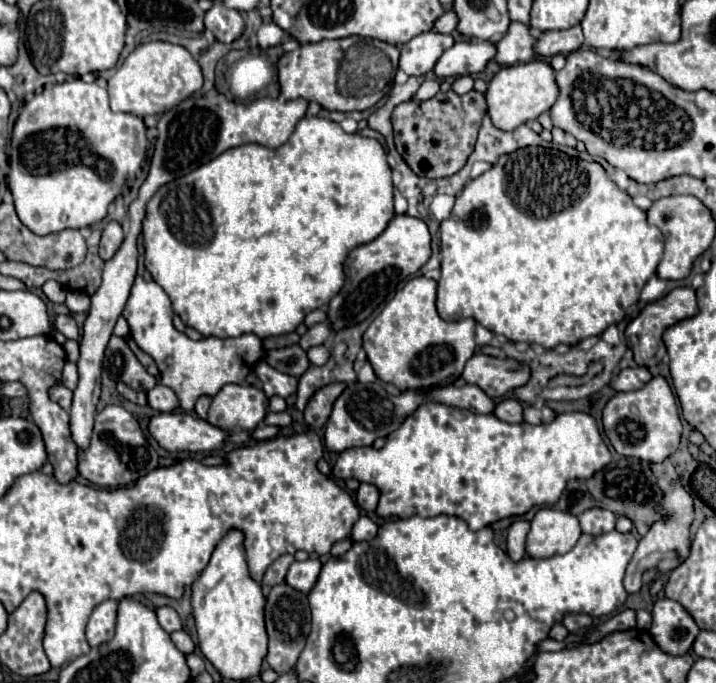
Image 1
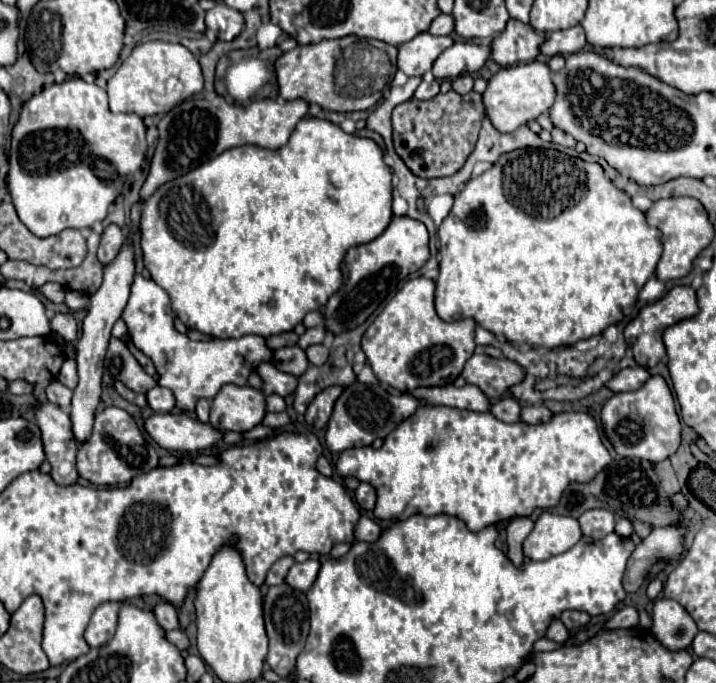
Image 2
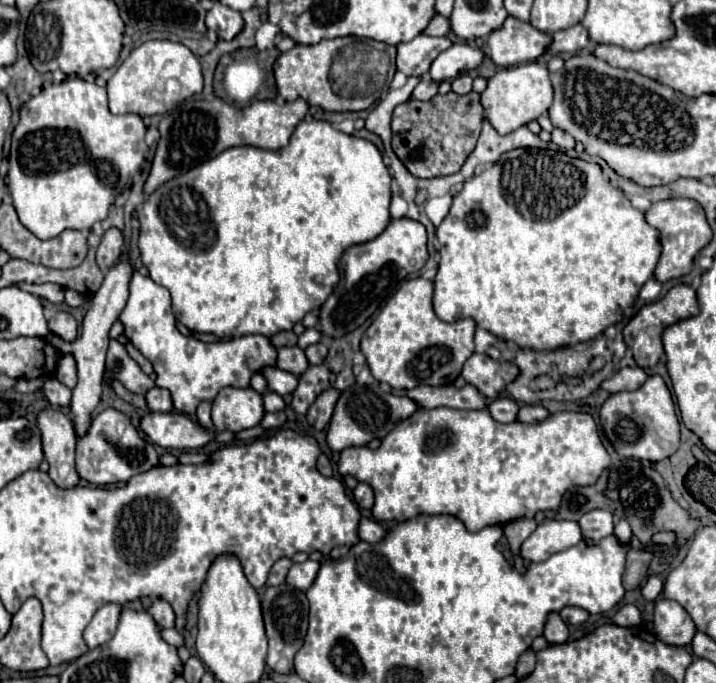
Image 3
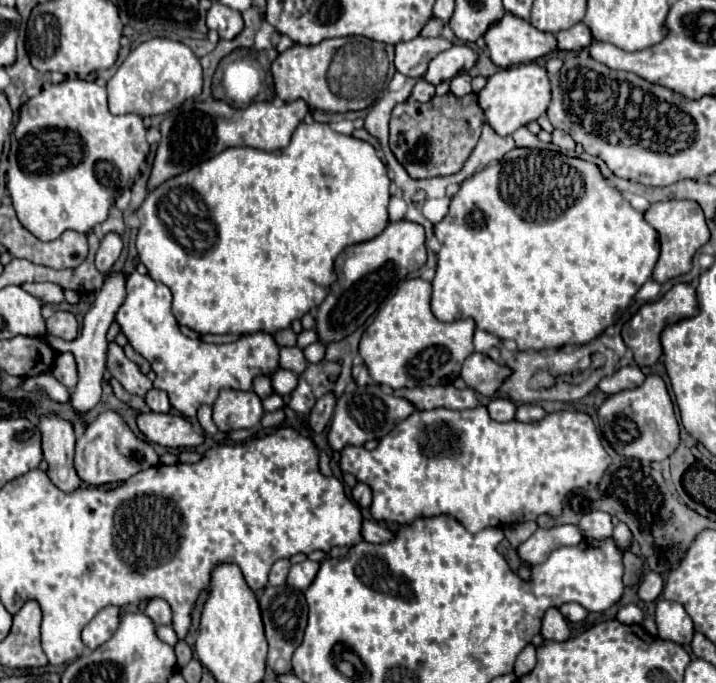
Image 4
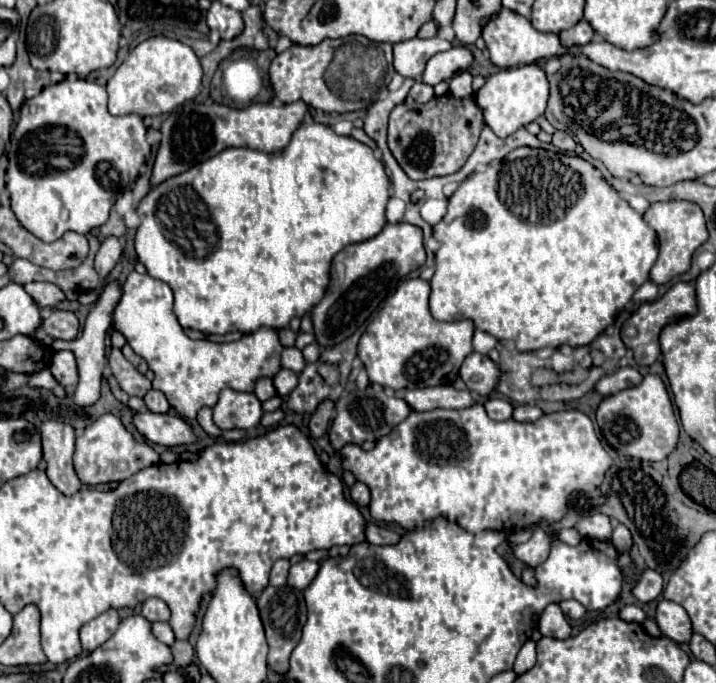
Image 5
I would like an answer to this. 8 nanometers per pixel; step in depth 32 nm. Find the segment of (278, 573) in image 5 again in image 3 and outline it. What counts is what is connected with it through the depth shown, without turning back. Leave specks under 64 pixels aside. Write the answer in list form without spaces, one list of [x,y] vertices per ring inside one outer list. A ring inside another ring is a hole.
[[[280,558],[280,560],[272,566],[266,584],[268,584],[268,586],[278,586],[278,584],[282,584],[282,582],[286,580],[286,574],[288,574],[290,566],[292,566],[292,560],[290,560],[290,558]]]

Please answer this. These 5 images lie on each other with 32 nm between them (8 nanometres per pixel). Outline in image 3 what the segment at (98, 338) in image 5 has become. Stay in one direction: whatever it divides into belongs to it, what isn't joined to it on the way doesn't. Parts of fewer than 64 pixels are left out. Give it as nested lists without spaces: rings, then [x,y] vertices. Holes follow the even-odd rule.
[[[122,254],[114,266],[110,266],[104,274],[104,282],[100,286],[100,290],[92,296],[90,300],[90,308],[84,316],[84,328],[82,328],[82,334],[80,338],[76,338],[74,342],[64,342],[64,340],[58,340],[54,334],[48,334],[46,340],[58,348],[60,352],[64,354],[72,354],[78,362],[78,384],[74,388],[74,394],[72,394],[72,404],[70,404],[70,410],[72,410],[72,416],[74,416],[74,428],[76,428],[76,434],[78,436],[84,436],[88,434],[90,430],[90,424],[92,424],[92,412],[94,408],[98,406],[100,402],[100,394],[102,394],[102,376],[104,376],[104,360],[106,360],[106,350],[108,350],[108,332],[112,328],[112,324],[118,320],[122,308],[126,306],[126,300],[128,300],[128,284],[130,284],[130,278],[132,278],[132,266],[128,262],[128,254]]]

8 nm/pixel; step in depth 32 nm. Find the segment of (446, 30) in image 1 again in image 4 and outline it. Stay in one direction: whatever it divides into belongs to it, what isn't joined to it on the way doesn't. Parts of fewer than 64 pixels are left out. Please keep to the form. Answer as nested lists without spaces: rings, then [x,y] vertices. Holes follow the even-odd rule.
[[[432,18],[424,28],[422,28],[422,36],[440,36],[442,34],[442,30],[444,30],[444,22],[440,20],[440,18]]]

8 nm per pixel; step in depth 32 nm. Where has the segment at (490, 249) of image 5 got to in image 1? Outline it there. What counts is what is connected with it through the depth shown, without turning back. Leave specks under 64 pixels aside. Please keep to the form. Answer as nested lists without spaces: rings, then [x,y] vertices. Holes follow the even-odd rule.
[[[526,146],[512,154],[502,156],[488,172],[470,180],[462,194],[456,196],[454,210],[450,218],[440,224],[440,240],[442,240],[442,276],[438,280],[438,314],[444,320],[460,320],[474,318],[478,324],[488,328],[494,334],[506,336],[512,342],[528,342],[540,344],[542,348],[554,348],[558,344],[574,346],[584,338],[600,336],[608,326],[620,322],[626,314],[626,308],[636,304],[644,284],[656,274],[656,266],[664,252],[664,236],[662,232],[646,222],[646,212],[640,210],[632,198],[620,190],[608,176],[606,170],[596,162],[586,162],[576,156],[568,156],[554,148],[542,146]]]

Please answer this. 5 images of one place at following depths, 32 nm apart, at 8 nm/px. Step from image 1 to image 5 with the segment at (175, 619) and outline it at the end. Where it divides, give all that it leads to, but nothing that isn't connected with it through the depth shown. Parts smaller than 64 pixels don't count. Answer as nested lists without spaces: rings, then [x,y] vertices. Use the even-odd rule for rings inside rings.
[[[148,598],[142,606],[142,616],[150,622],[168,622],[170,620],[170,608],[160,598]]]

